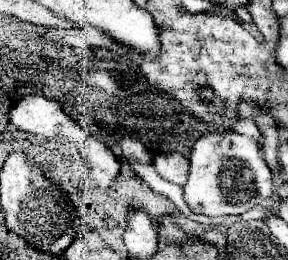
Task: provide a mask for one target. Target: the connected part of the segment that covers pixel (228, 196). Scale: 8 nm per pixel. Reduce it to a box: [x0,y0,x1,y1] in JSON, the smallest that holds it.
[182,131,272,217]

